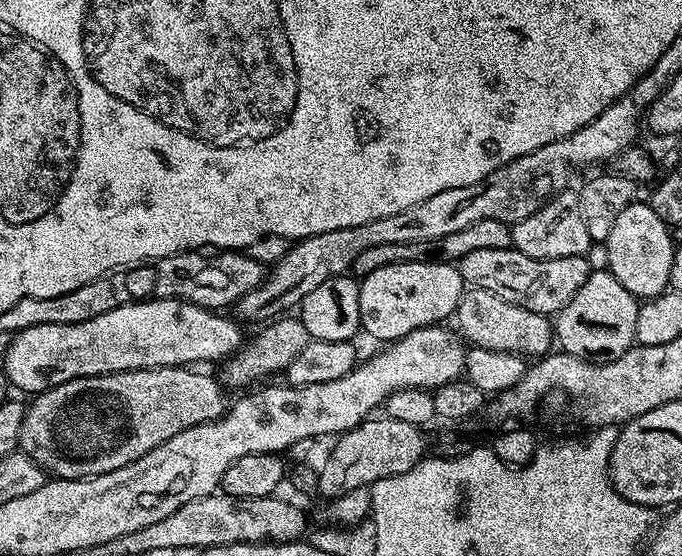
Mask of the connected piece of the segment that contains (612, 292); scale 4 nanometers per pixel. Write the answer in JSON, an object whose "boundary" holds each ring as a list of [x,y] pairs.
{"boundary":[[[607,270],[591,272],[586,278],[586,282],[582,282],[578,294],[574,294],[574,298],[570,302],[566,302],[564,309],[556,313],[554,317],[555,343],[558,345],[559,351],[574,354],[583,360],[603,362],[618,358],[636,344],[634,326],[638,322],[640,306],[641,301],[637,300],[634,294],[630,294],[630,290],[626,290],[626,286],[622,286],[622,282],[618,282],[618,278],[614,278],[612,272]]]}

